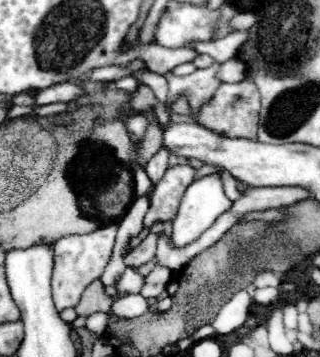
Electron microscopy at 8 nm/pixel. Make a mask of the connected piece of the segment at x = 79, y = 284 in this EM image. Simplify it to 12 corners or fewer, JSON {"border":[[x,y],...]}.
{"border":[[117,223],[55,241],[53,301],[75,307],[109,263]]}

